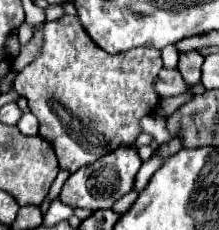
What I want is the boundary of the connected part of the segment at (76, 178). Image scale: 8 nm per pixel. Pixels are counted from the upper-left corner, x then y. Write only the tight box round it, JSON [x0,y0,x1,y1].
[58,147,142,211]

